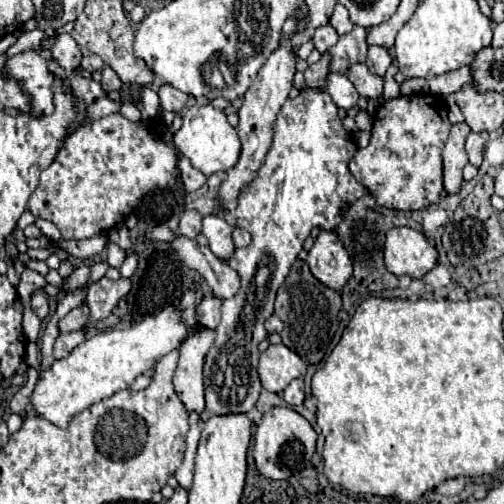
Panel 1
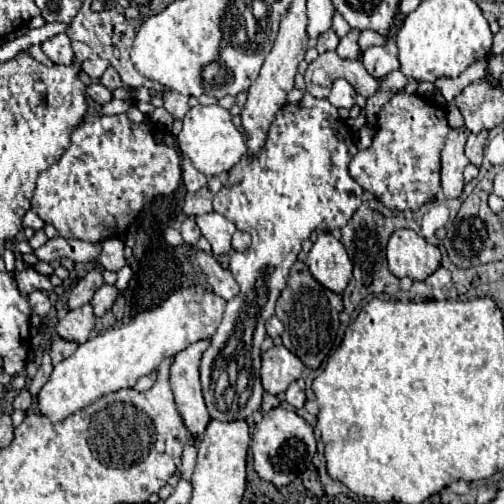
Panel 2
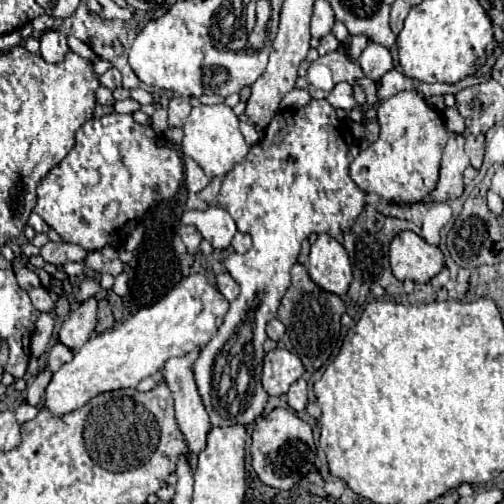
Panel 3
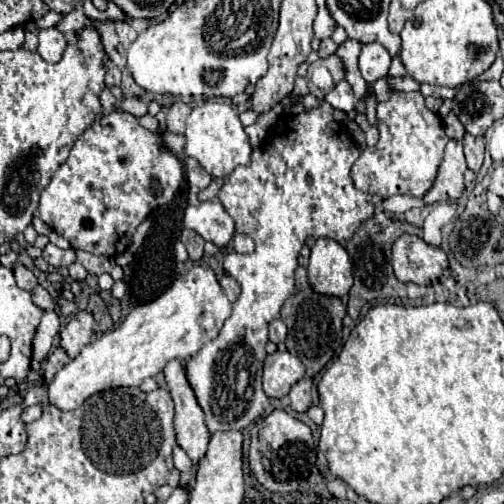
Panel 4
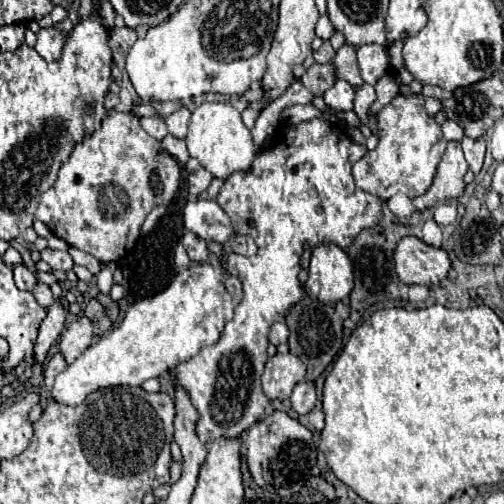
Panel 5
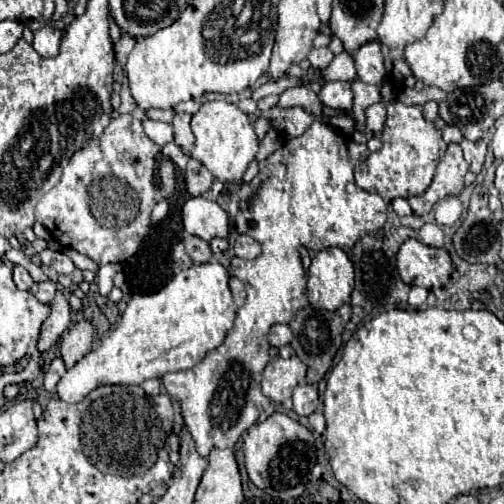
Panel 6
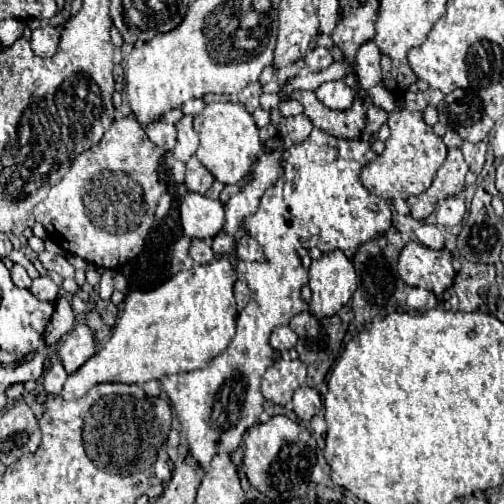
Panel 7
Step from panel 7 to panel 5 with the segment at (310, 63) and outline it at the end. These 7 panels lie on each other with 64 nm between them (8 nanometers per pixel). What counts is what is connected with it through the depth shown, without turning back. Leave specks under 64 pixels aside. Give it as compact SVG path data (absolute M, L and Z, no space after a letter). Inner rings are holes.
M324 40L322 46L314 52L314 58L318 64L326 64L326 62L332 62L334 54L336 54L336 50L330 46L330 40Z

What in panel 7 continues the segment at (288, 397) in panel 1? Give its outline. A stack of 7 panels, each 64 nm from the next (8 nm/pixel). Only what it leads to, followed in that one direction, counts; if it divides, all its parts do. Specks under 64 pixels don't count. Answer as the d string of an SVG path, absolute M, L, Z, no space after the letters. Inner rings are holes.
M310 386L298 388L292 396L292 404L294 404L294 412L302 420L310 420L312 416L316 416L322 410L320 394L318 394L318 390L314 390Z

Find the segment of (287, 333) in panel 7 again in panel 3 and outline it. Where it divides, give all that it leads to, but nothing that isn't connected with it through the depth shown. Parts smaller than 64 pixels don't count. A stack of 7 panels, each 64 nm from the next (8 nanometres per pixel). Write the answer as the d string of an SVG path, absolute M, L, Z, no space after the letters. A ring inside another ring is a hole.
M272 318L272 320L268 322L268 336L270 336L272 340L280 340L280 338L284 336L284 332L286 332L286 328L284 328L284 324L282 324L278 318Z

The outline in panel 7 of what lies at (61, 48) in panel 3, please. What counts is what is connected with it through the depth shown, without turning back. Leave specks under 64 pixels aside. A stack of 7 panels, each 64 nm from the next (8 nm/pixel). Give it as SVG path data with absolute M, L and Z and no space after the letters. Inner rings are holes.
M44 26L44 28L38 28L32 32L32 50L36 56L42 56L42 58L48 58L48 56L54 56L56 54L56 48L58 48L58 40L60 40L60 32L58 28L52 28L52 26Z

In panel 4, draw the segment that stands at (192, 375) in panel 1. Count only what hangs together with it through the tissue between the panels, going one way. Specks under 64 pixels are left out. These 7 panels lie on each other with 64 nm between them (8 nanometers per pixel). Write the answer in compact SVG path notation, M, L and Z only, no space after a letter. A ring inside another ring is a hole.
M170 360L164 366L164 376L172 400L176 404L174 426L178 434L178 444L186 450L186 454L194 460L194 464L198 464L198 460L206 452L210 432L206 428L204 412L198 406L194 390L186 378L184 360Z

